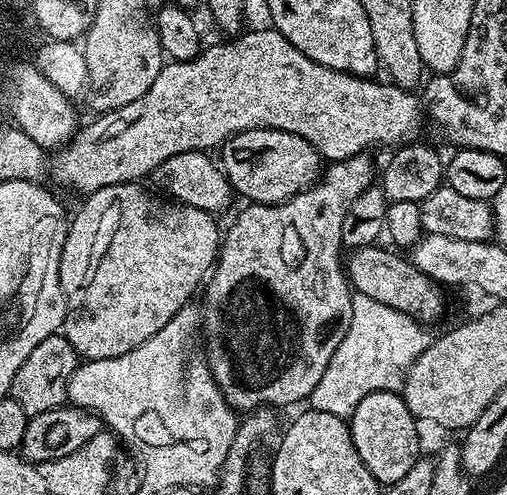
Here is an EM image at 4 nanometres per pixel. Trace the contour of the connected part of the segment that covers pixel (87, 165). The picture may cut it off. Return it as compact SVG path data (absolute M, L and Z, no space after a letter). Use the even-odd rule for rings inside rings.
M271 26L265 28L256 28L253 32L249 30L241 31L239 34L233 35L223 44L217 42L207 45L201 50L196 57L188 61L172 60L165 63L160 69L158 78L154 78L154 86L150 86L150 90L146 90L146 94L142 94L142 98L138 98L138 102L130 102L126 106L122 106L113 112L105 112L95 117L93 124L88 124L79 129L76 135L72 137L55 153L56 156L56 176L68 188L73 188L76 192L84 192L83 194L91 194L97 192L99 188L106 186L118 186L119 184L134 184L143 181L145 178L151 177L152 172L162 166L162 162L166 162L166 158L174 158L174 154L186 154L187 152L208 152L216 150L223 145L225 140L229 140L234 134L245 132L251 128L273 128L274 130L282 130L290 134L298 134L298 138L306 138L306 142L310 142L320 151L321 157L325 161L335 162L338 160L349 160L352 156L358 156L369 151L371 144L392 144L399 145L401 142L407 141L408 136L420 124L420 116L422 120L422 100L415 91L401 88L398 84L385 82L379 84L379 79L365 78L362 76L352 76L348 72L339 72L338 70L330 70L326 66L322 66L318 62L314 62L310 58L306 58L306 54L302 54L302 50L298 50L290 42L286 42L286 38L282 38L282 34Z

